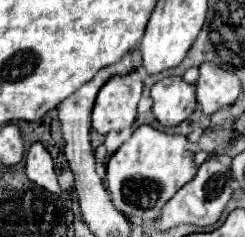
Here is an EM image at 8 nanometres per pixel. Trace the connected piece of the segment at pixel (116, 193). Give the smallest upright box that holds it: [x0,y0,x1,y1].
[106,125,194,219]

